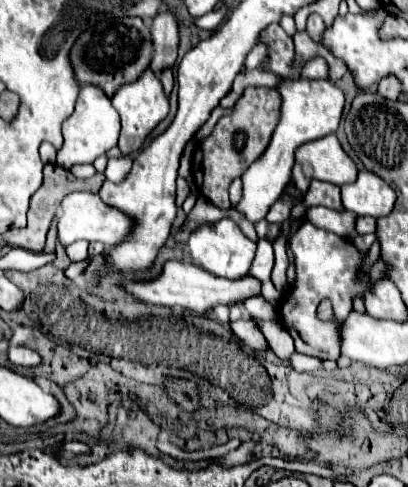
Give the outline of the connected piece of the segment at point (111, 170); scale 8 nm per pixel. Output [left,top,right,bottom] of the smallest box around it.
[105,156,133,183]

